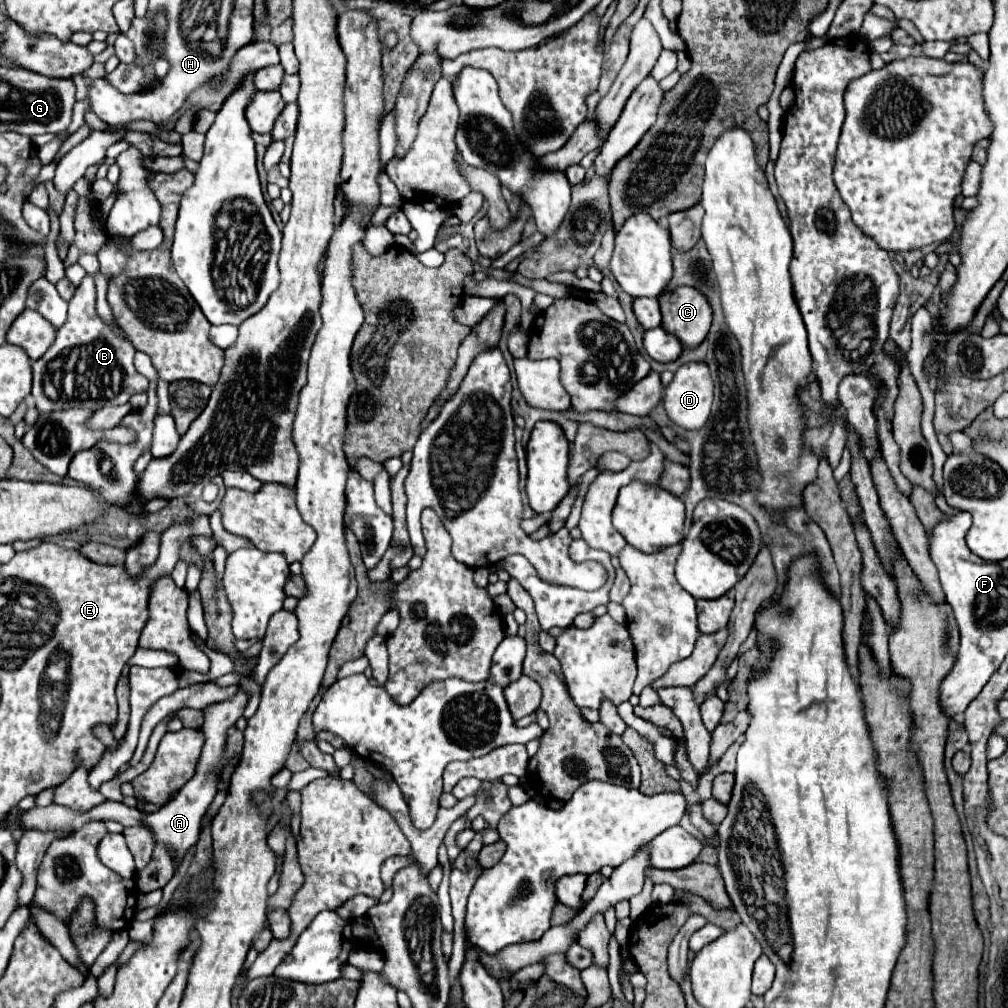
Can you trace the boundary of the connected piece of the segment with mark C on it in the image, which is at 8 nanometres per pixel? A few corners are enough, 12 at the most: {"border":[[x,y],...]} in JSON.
{"border":[[676,287],[660,295],[662,329],[684,347],[708,335],[704,293]]}

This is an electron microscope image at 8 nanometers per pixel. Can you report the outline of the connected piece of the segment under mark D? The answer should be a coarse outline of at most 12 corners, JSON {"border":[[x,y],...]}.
{"border":[[686,363],[664,393],[668,417],[702,429],[714,383],[706,363]]}

